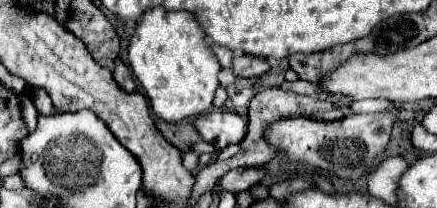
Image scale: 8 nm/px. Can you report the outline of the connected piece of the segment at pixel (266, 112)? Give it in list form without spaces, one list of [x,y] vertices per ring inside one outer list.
[[[281,88],[261,90],[253,96],[249,104],[249,140],[259,140],[261,130],[267,122],[287,118],[287,116],[307,116],[317,120],[337,120],[349,114],[347,106],[333,106],[329,102],[319,102],[315,98],[305,98],[297,94],[283,92]]]

